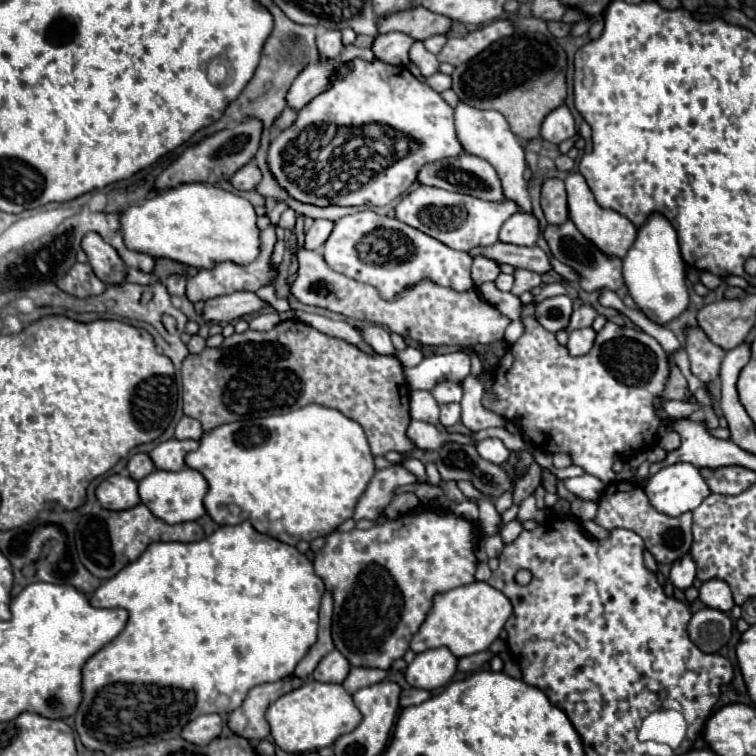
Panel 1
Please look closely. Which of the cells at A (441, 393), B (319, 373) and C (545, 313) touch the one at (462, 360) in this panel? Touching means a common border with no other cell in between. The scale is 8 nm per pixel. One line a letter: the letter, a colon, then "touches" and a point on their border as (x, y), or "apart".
A: touches (443, 381)
B: touches (405, 379)
C: apart

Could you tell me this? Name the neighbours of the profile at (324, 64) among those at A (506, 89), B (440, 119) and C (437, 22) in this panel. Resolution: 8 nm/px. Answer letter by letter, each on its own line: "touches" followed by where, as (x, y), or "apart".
A: apart
B: touches (321, 94)
C: apart

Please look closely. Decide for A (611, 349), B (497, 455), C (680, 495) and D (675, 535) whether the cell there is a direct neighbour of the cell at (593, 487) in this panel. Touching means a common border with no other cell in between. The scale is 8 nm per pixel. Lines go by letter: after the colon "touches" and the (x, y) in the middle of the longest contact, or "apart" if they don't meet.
A: touches (596, 477)
B: apart
C: apart
D: touches (601, 495)

